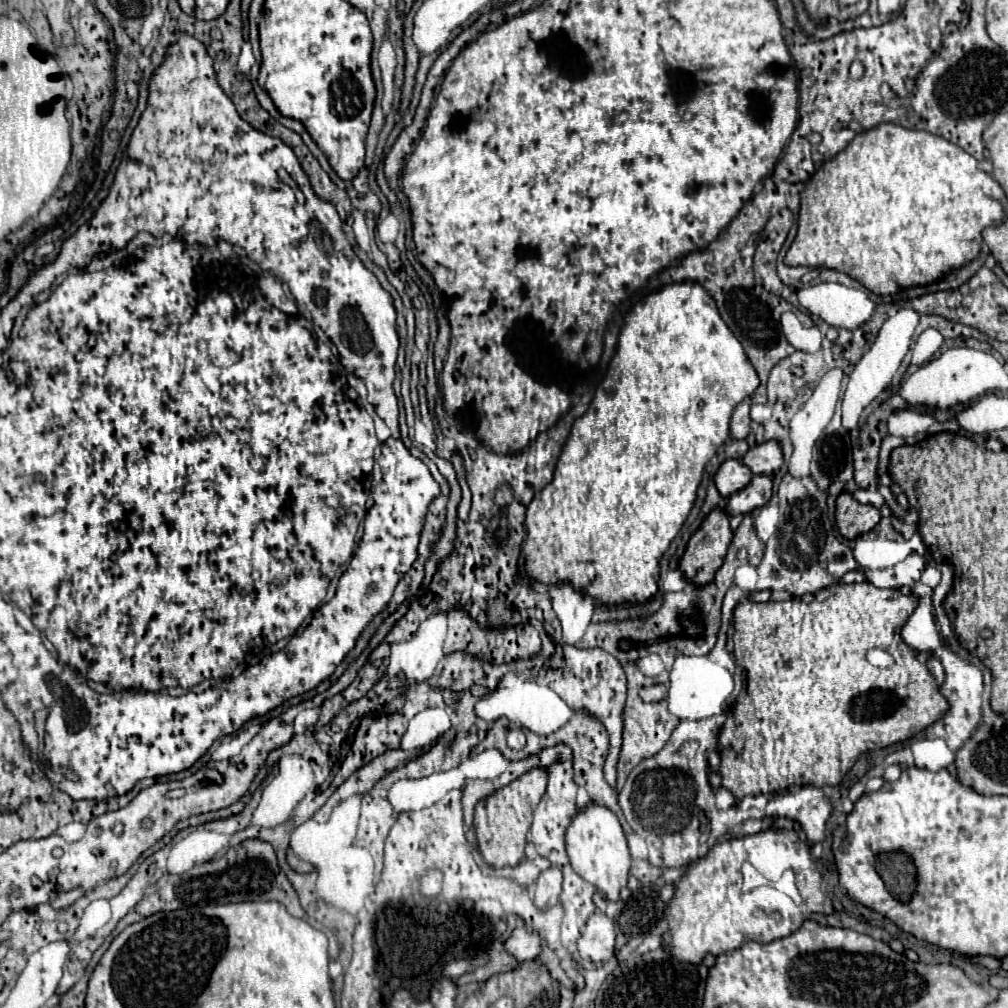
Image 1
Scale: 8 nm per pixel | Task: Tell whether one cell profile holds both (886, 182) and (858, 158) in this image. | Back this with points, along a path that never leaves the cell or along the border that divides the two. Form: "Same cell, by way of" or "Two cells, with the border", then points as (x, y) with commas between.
Same cell, by way of (875, 168)

